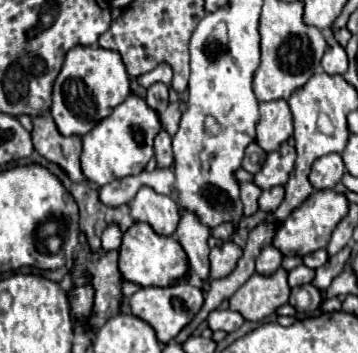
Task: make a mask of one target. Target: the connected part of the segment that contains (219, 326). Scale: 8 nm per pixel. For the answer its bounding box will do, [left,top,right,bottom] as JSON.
[208,308,244,332]

